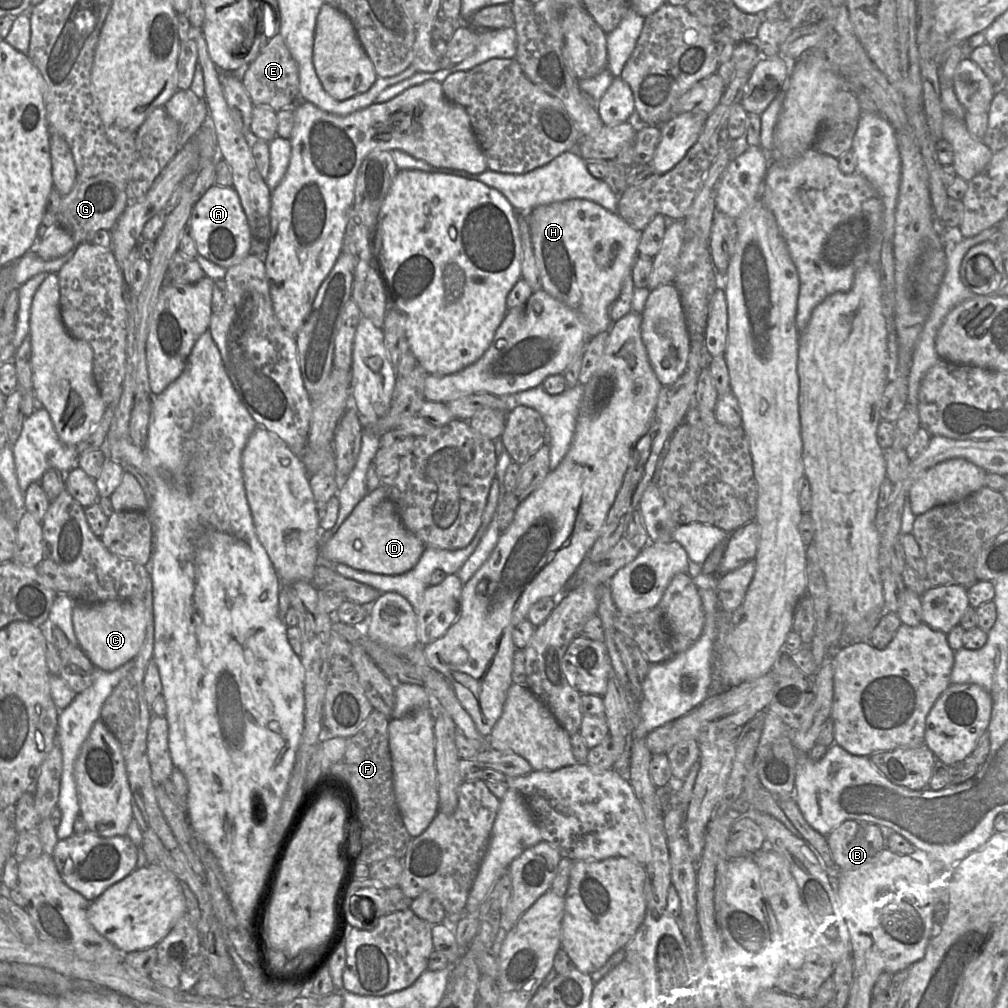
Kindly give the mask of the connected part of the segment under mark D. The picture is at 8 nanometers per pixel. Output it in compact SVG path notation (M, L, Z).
M380 485L355 506L338 531L321 546L321 561L343 563L357 570L382 575L403 574L417 565L426 546L404 526L397 507L387 495L387 487Z

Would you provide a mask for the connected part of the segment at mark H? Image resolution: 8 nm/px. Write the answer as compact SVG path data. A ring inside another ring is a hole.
M569 199L535 207L528 213L527 222L542 289L578 313L586 326L588 341L601 332L609 331L613 324L609 308L618 298L622 281L631 273L638 257L641 232L628 225L618 213L586 199Z

